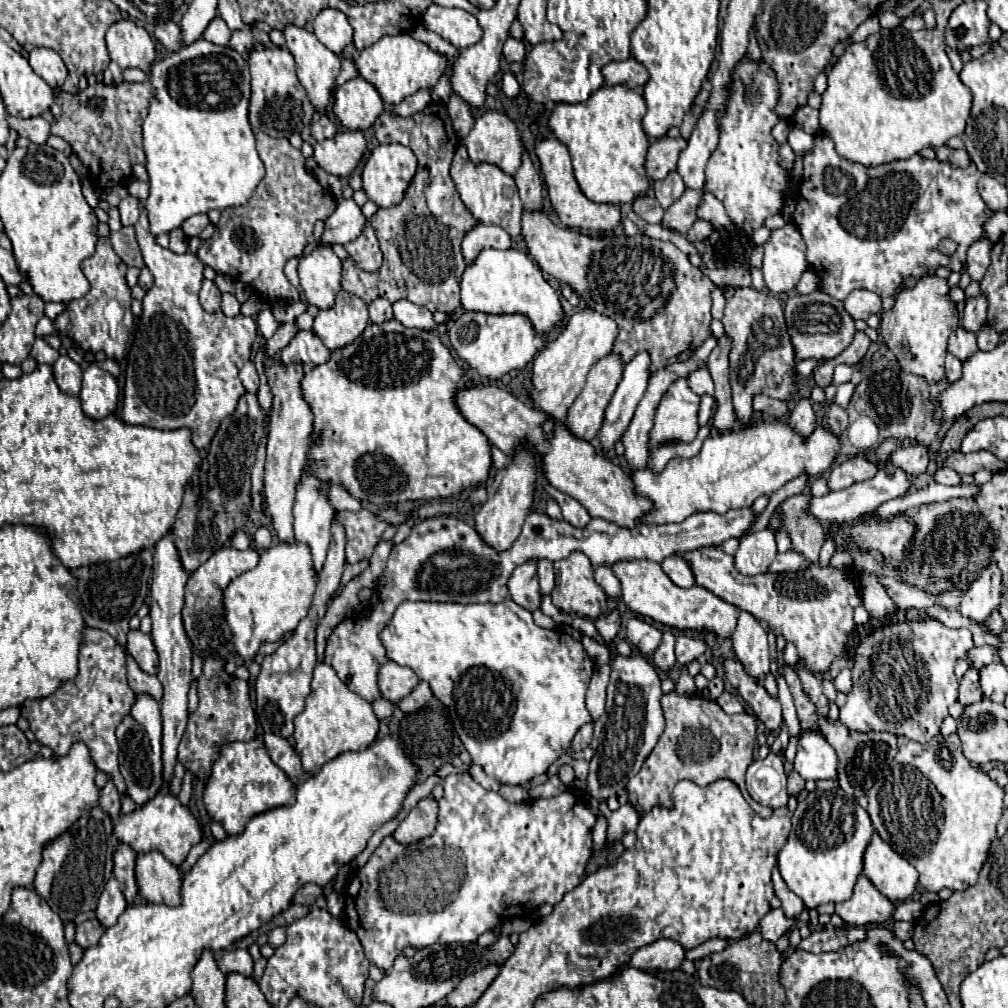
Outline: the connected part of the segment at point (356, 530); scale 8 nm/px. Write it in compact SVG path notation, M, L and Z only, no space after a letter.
M369 510L359 512L339 512L337 516L345 526L347 534L347 562L355 564L363 558L369 558L383 534L389 526L385 520L373 516Z

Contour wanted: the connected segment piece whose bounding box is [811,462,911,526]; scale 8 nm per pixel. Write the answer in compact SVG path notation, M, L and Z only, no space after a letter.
M887 462L879 468L879 472L871 480L863 480L859 484L853 484L851 488L845 488L845 490L829 492L823 498L811 498L811 512L819 518L819 522L823 526L833 524L833 522L853 522L861 514L873 512L883 502L903 496L905 492L909 492L909 488L911 488L911 478L907 476L907 472L903 472L901 468L895 468L891 462Z

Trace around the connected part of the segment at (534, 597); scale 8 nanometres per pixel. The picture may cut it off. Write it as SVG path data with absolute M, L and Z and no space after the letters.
M527 562L515 568L515 572L509 578L509 594L511 598L527 608L535 610L541 604L541 592L539 592L539 578L537 578L537 564Z

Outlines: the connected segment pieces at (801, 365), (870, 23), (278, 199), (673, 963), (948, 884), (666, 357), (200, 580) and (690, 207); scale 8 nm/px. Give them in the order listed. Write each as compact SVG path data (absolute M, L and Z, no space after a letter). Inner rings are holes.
M799 360L795 364L795 378L805 378L805 376L811 376L811 370L817 366L817 360Z
M869 16L869 18L855 30L855 34L851 36L851 40L853 40L853 42L863 42L867 36L877 34L879 30L881 30L881 26L879 26L877 16Z
M257 132L255 138L257 152L265 164L265 178L247 204L223 210L213 236L199 246L197 258L217 274L227 274L233 280L249 284L269 302L299 300L299 290L289 284L283 266L289 258L301 256L307 246L317 244L313 238L313 224L317 220L327 220L337 202L331 192L305 170L301 150L293 148L287 138L275 140L265 132Z
M657 940L649 946L639 948L631 962L625 966L635 966L639 970L677 970L685 960L685 948L675 944L675 940Z
M947 716L940 728L943 736L937 736L933 742L903 742L891 764L889 782L873 784L867 794L867 812L875 830L895 852L917 868L919 884L929 892L939 892L941 888L967 890L977 882L979 870L987 860L991 838L995 836L995 826L1003 814L1003 788L985 772L971 768L963 756L956 728L957 721ZM939 794L943 796L943 810ZM941 818L944 822L939 830Z
M523 210L521 236L529 248L529 254L541 266L543 272L569 284L575 292L581 294L589 308L611 316L619 324L619 334L613 344L613 352L621 354L623 362L629 362L637 352L647 350L651 354L651 372L655 372L665 368L667 364L685 360L711 336L711 292L715 290L715 284L709 276L691 266L687 254L683 254L671 242L653 240L645 234L637 234L633 238L625 234L609 238L591 238L581 232L555 226L541 210Z
M233 546L221 548L215 552L203 566L199 566L187 580L185 586L185 604L183 604L183 626L193 650L201 656L217 656L227 646L231 646L231 628L227 628L227 620L223 616L223 588L243 572L255 568L259 564L259 554L255 548L237 550Z
M687 188L683 192L683 196L675 204L671 204L671 208L665 210L661 224L679 234L685 234L691 228L691 224L697 220L697 208L701 206L703 194L707 194L705 188L701 188L701 190Z

